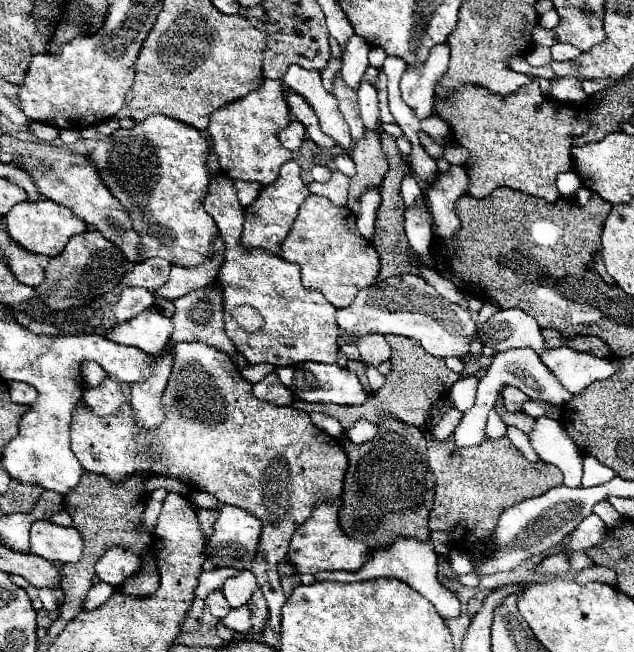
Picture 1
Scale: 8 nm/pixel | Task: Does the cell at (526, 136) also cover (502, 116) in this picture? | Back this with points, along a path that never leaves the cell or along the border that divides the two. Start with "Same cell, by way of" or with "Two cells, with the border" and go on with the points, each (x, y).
Same cell, by way of (509, 124)

